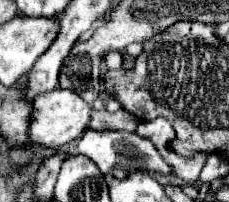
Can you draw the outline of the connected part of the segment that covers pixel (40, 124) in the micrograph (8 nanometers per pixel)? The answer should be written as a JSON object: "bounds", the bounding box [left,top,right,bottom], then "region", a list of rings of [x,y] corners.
{"bounds":[29,88,89,148],"region":[[[55,88],[51,92],[33,98],[33,110],[29,118],[29,140],[39,146],[59,148],[77,140],[87,130],[87,122],[89,122],[89,104],[81,100],[75,92]]]}

